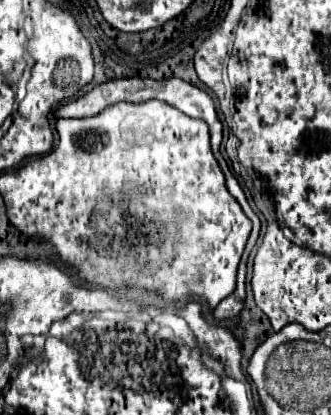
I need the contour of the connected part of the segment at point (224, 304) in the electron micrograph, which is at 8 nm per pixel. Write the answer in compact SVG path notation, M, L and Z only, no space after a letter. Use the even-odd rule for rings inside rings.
M231 295L231 297L225 297L217 307L215 307L215 311L213 311L213 315L215 315L215 319L231 319L231 317L235 317L241 309L243 309L243 299L245 297L235 297L235 295Z

